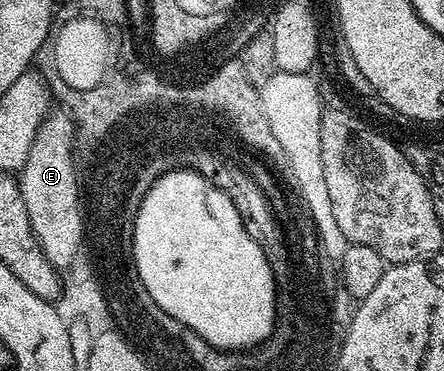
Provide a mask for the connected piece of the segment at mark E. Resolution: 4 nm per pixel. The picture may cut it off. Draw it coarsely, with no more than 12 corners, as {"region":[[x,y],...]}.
{"region":[[49,114],[18,182],[44,256],[85,246],[76,126]]}

